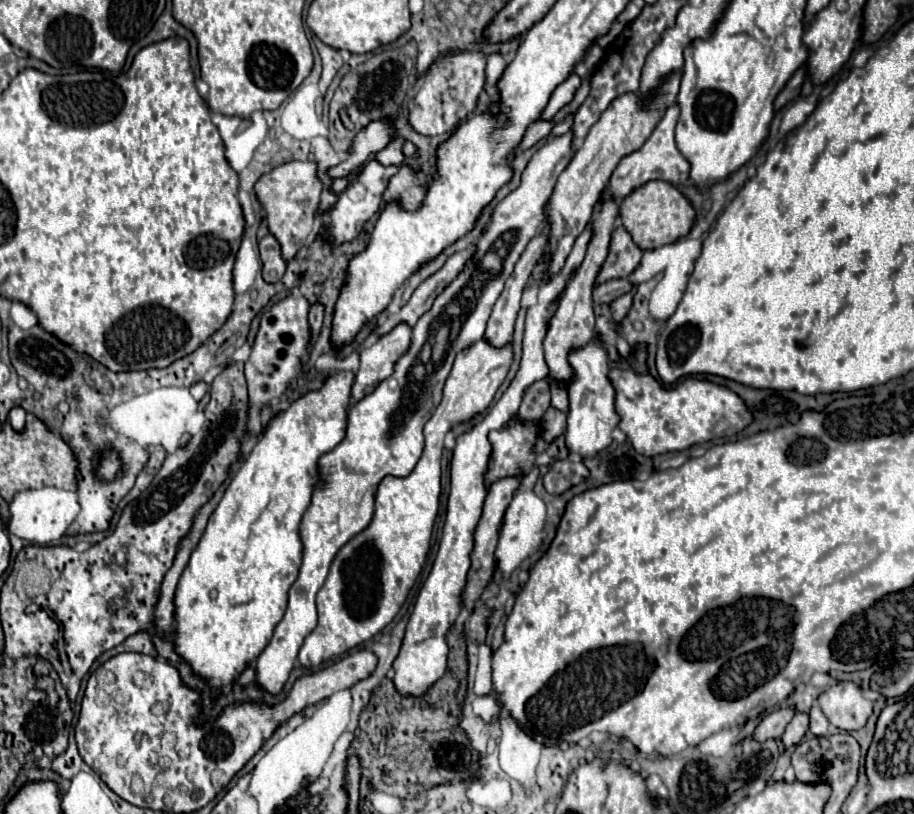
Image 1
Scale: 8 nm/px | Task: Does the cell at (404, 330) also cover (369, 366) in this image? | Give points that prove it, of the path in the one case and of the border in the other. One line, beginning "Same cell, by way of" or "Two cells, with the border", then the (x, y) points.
Same cell, by way of (375, 360)

